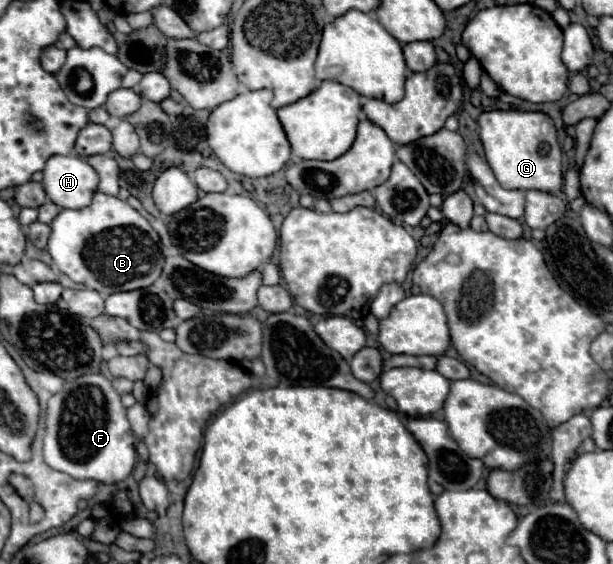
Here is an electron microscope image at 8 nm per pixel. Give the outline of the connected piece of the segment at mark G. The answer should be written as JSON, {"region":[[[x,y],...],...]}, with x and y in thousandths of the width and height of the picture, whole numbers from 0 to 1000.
{"region":[[[801,195],[788,199],[778,213],[781,245],[788,252],[791,280],[821,333],[830,337],[892,337],[896,344],[915,340],[915,262],[909,252],[902,213],[883,199],[847,195]]]}

